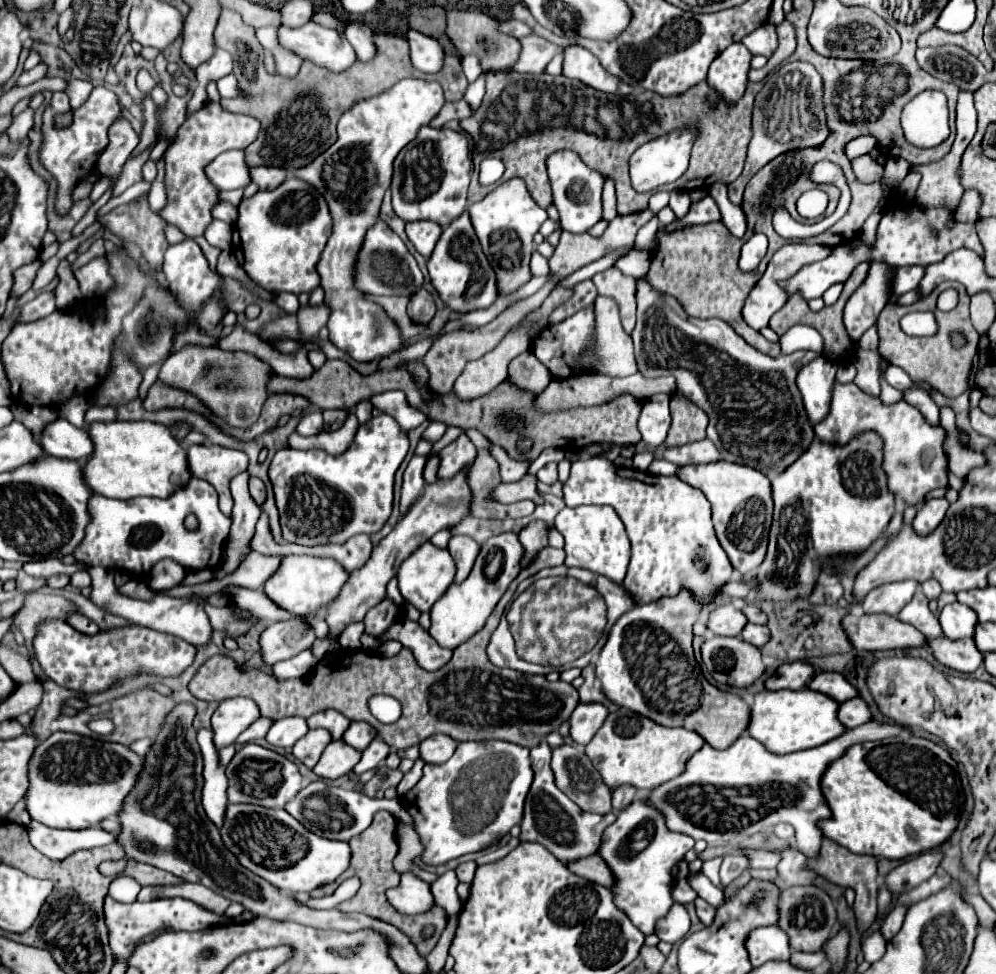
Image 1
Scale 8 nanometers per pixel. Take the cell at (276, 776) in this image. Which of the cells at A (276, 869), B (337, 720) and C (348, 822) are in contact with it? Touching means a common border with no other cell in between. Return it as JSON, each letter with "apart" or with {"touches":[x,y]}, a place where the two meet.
{"A":{"touches":[256,804]},"B":"apart","C":{"touches":[294,796]}}

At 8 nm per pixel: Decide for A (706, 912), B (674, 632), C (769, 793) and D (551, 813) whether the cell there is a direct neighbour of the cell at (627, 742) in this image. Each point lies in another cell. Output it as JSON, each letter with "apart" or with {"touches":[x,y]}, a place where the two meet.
{"A":"apart","B":{"touches":[659,723]},"C":{"touches":[677,775]},"D":"apart"}

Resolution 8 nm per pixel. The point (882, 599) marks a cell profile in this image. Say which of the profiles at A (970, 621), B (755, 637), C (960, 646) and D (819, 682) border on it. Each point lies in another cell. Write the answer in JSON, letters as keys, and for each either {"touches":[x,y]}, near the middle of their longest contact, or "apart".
{"A":"apart","B":"apart","C":"apart","D":"apart"}

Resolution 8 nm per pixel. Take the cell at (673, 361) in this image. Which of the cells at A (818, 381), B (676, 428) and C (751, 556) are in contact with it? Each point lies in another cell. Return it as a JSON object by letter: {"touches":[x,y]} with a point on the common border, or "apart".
{"A":{"touches":[800,391]},"B":{"touches":[698,407]},"C":{"touches":[748,467]}}

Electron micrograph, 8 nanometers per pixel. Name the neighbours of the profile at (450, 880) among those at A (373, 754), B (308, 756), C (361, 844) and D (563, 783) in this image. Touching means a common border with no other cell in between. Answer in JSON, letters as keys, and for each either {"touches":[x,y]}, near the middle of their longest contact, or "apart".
{"A":"apart","B":"apart","C":{"touches":[442,907]},"D":"apart"}

